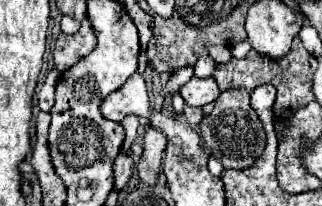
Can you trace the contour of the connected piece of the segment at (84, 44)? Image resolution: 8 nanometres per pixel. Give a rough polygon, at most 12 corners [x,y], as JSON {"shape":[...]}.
{"shape":[[92,24],[58,34],[54,68],[64,74],[96,48]]}

